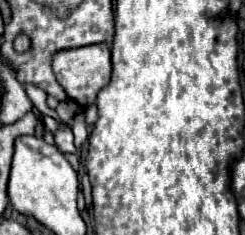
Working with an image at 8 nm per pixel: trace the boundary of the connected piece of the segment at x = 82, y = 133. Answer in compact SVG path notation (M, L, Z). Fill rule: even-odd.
M83 111L73 119L71 131L75 135L75 147L81 147L83 141L87 139L87 127L85 127L85 115L83 115Z

